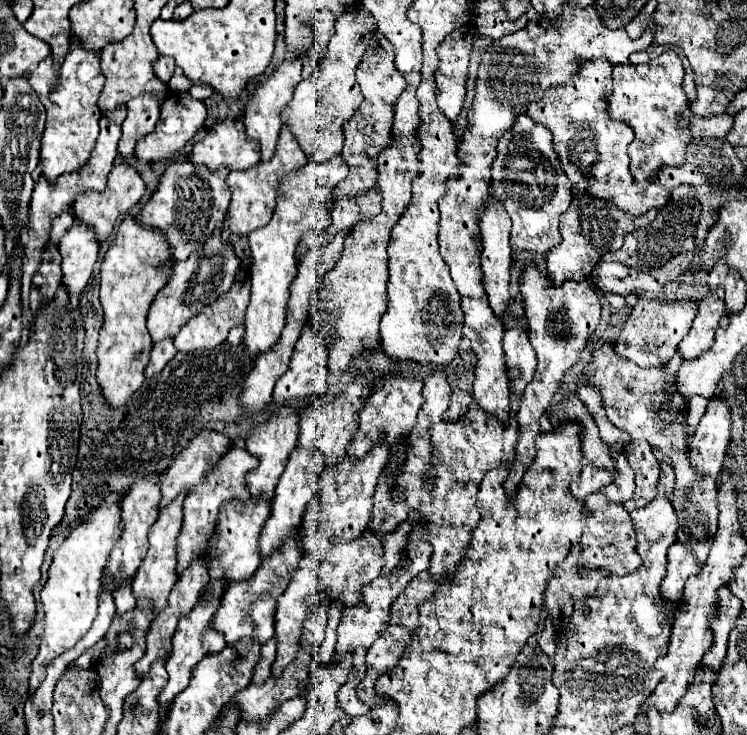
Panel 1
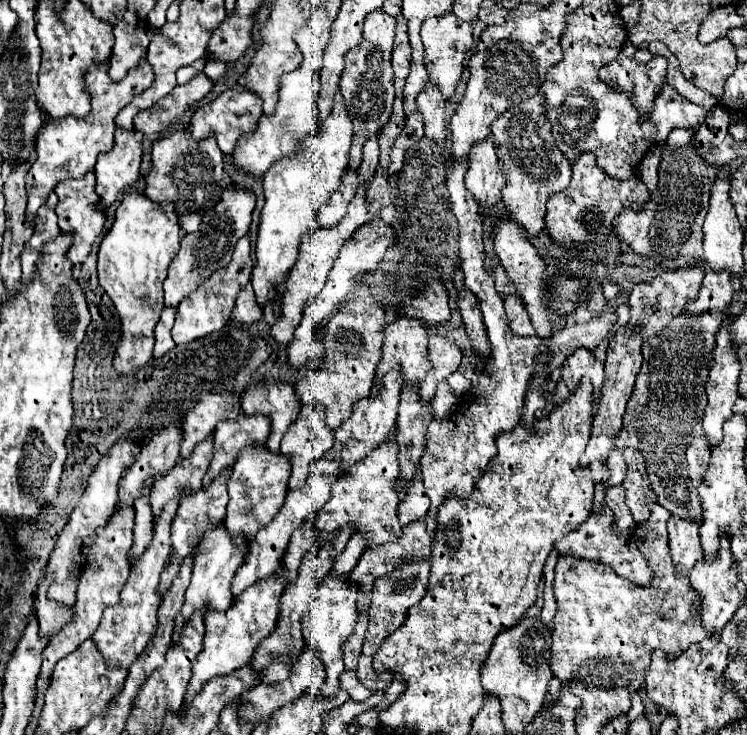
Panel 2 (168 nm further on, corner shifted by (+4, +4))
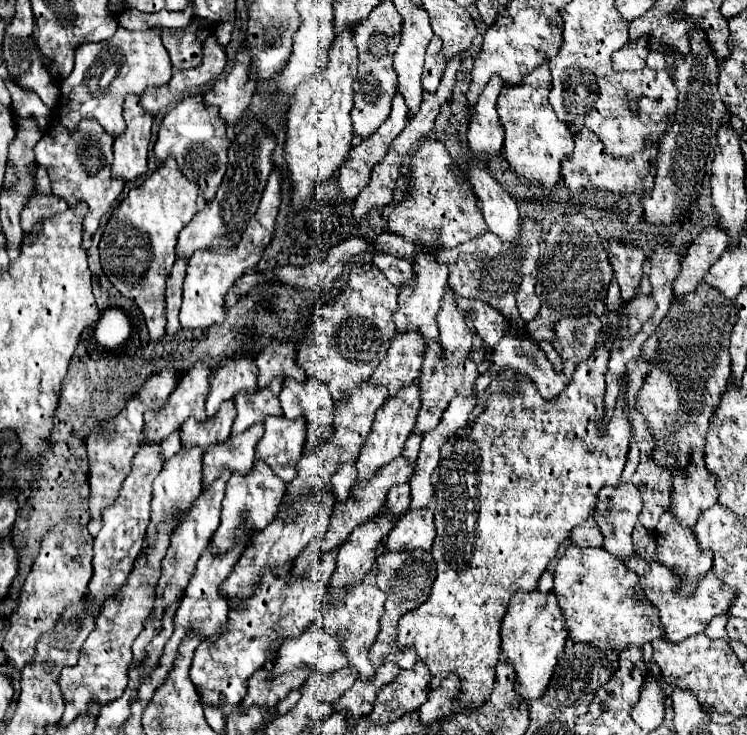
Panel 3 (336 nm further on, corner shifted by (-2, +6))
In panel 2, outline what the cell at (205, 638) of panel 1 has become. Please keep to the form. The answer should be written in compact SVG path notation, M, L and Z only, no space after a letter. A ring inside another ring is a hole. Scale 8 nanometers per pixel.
M217 527L217 531L209 533L209 539L205 539L205 553L197 555L197 559L193 561L193 577L191 577L191 583L185 593L183 609L175 619L173 643L179 643L185 625L193 619L193 613L197 609L205 609L205 613L229 609L229 605L233 603L233 593L229 591L229 579L233 579L233 571L237 571L237 567L241 565L241 559L245 559L245 555L247 555L247 551L241 551L241 543L237 543L237 539L227 535L225 527Z

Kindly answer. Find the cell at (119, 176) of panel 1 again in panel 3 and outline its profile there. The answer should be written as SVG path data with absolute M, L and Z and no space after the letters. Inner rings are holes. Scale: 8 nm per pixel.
M127 95L123 117L127 129L123 135L115 139L113 145L115 151L113 177L133 181L147 171L147 151L149 151L153 115L141 107L137 95Z

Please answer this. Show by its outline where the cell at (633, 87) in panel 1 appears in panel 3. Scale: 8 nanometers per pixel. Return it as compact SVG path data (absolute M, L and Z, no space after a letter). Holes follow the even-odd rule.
M639 37L637 41L629 41L623 49L613 53L613 69L615 71L637 71L645 67L645 57L649 53L647 37Z

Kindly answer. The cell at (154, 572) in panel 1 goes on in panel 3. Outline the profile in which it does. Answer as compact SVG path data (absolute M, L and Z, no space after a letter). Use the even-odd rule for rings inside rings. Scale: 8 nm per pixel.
M223 401L223 405L219 407L217 415L205 421L197 421L197 419L187 419L181 427L181 441L183 447L193 447L199 445L201 449L207 449L207 445L217 443L217 441L225 441L231 435L231 425L235 421L237 409L235 409L235 401Z

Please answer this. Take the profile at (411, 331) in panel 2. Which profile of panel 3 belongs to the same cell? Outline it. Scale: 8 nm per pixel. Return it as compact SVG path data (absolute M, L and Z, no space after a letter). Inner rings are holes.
M415 243L415 261L413 261L415 279L413 279L411 285L401 287L401 291L399 291L399 309L393 315L393 321L395 321L399 333L419 329L425 339L439 337L435 317L439 313L439 301L445 293L445 285L447 285L447 277L449 277L447 265L437 261L437 257L435 257L435 251L439 251L439 249L441 249L439 243L431 243L431 245Z

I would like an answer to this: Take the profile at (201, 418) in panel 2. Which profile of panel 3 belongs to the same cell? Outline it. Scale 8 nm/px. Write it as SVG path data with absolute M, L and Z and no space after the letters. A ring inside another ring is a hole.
M227 357L211 377L211 391L207 397L207 417L213 417L219 405L227 399L233 399L241 389L249 393L257 387L257 365L253 357L233 359Z

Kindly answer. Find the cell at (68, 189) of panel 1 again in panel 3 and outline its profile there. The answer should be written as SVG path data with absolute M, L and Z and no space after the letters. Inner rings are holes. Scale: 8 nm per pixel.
M119 25L111 39L77 47L75 67L61 83L61 107L57 105L59 119L69 131L75 131L81 119L95 117L105 131L109 131L113 137L119 137L119 133L125 129L125 119L121 115L125 95L143 95L143 89L147 87L165 85L173 75L171 69L173 65L169 53L155 29L129 31Z

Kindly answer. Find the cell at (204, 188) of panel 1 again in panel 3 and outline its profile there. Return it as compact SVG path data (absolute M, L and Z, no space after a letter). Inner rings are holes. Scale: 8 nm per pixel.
M185 97L161 121L155 155L161 161L165 161L167 157L175 157L183 175L197 181L205 193L205 199L209 201L211 197L215 197L215 191L223 181L227 169L227 147L229 139L225 133L225 121L219 117L219 109L213 105L205 105L199 97Z

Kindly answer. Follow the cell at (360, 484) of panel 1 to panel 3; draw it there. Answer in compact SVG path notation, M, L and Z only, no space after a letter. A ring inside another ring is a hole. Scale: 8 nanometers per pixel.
M419 331L395 333L387 349L387 357L379 363L379 369L371 375L371 385L387 385L389 395L397 393L403 385L421 375L425 353L425 339Z

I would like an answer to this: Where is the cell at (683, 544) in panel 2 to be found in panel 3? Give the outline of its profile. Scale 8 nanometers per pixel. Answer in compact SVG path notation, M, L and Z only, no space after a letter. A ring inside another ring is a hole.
M693 449L685 467L685 477L673 475L671 485L671 511L681 525L693 527L699 513L717 503L719 491L715 481L715 475L711 475L705 465L703 451Z

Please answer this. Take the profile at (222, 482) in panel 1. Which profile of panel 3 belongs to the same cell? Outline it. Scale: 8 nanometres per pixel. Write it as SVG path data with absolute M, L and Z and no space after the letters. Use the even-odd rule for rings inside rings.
M277 377L263 389L255 389L255 393L241 391L239 397L235 397L237 403L237 419L233 423L231 435L239 435L245 429L249 429L255 423L261 423L267 415L283 415L279 405L279 393L281 393L283 381Z

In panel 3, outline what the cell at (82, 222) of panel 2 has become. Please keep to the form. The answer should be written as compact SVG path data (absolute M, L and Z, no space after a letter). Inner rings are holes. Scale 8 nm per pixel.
M57 113L51 115L49 127L45 129L43 141L35 147L37 165L41 165L51 181L51 191L63 197L69 205L77 205L79 201L87 201L89 213L83 221L83 229L93 235L99 227L99 221L105 213L111 211L111 205L117 203L125 181L111 175L113 163L113 137L93 119L81 121L77 131L67 131Z

